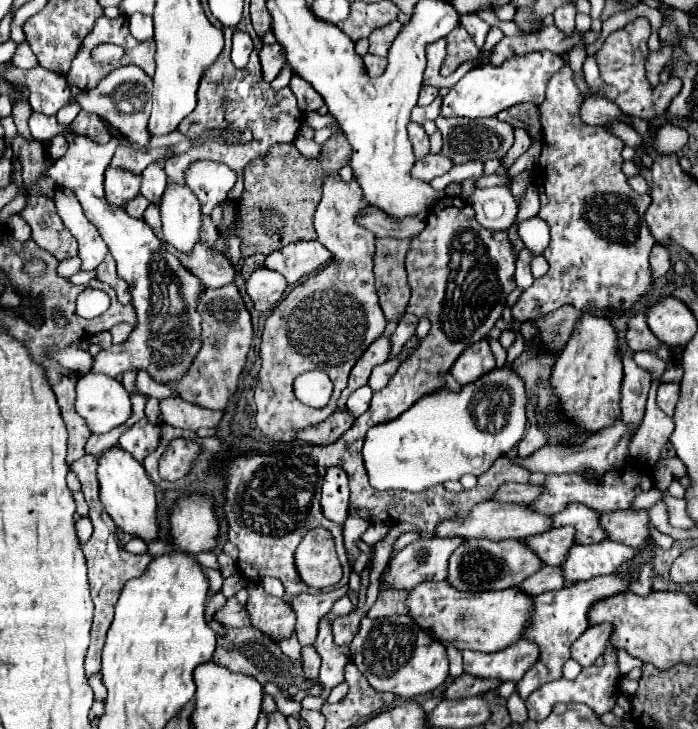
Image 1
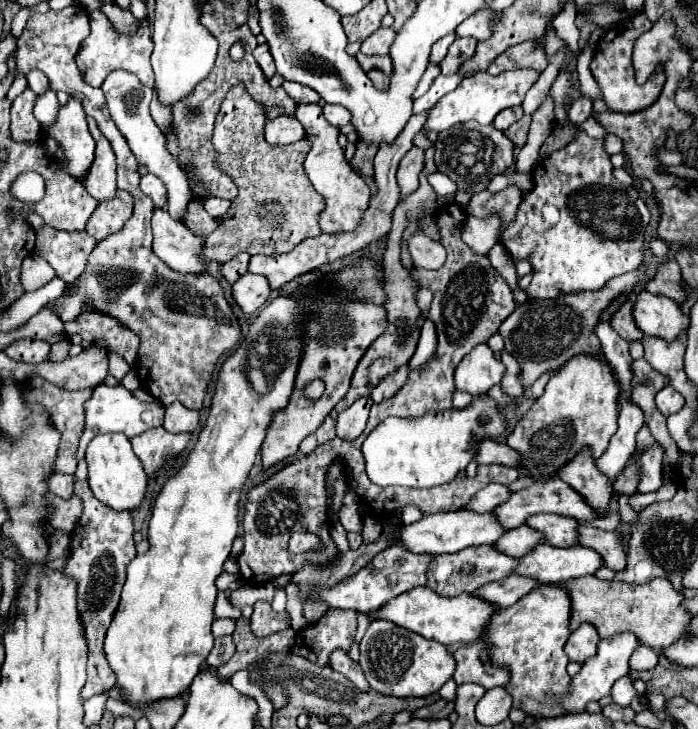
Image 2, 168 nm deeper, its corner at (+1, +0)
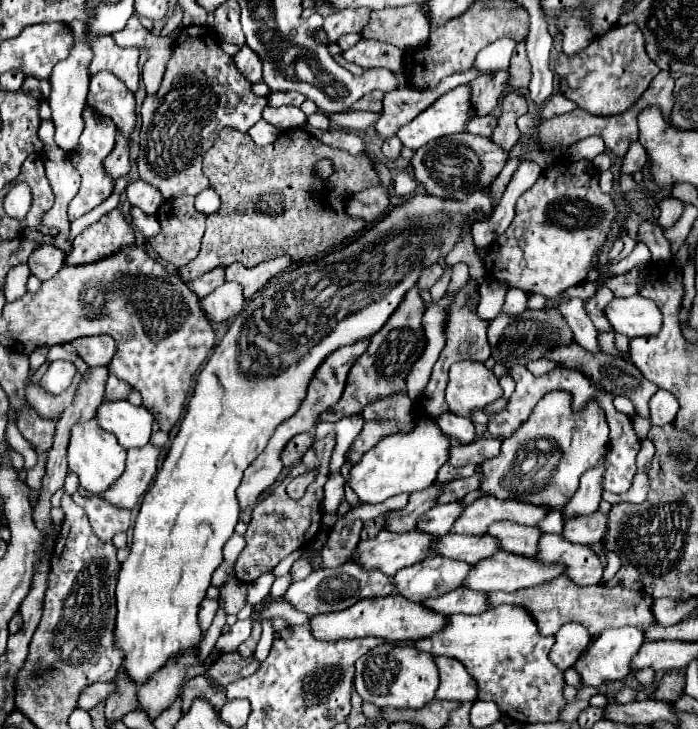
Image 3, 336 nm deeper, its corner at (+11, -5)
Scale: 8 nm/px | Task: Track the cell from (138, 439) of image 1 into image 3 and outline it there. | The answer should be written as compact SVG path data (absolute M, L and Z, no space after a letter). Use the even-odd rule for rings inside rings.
M151 444L137 450L129 450L127 468L121 474L121 478L117 478L117 482L113 482L113 486L103 494L91 494L91 496L103 498L111 506L131 510L149 488L157 472L157 458L159 458L159 448Z

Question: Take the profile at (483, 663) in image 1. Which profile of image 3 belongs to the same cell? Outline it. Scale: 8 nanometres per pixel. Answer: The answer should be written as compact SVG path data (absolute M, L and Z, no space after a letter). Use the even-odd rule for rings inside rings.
M435 658L435 666L439 670L439 690L437 700L477 700L477 684L473 682L471 674L465 670L465 666L453 658Z

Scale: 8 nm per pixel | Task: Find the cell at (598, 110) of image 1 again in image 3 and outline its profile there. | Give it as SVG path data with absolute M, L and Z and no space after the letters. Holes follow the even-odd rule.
M553 94L545 104L543 108L539 110L539 118L553 118L553 116L559 116L559 114L565 114L565 112L571 112L577 104L567 100L563 94Z

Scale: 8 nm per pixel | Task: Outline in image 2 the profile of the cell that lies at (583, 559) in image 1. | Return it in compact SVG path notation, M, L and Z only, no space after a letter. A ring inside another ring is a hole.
M541 543L531 553L527 553L527 557L521 557L519 575L535 577L539 583L563 583L563 581L577 579L583 575L593 575L601 565L603 565L603 559L595 549L589 549L583 545L573 545L573 547L563 549L563 547Z

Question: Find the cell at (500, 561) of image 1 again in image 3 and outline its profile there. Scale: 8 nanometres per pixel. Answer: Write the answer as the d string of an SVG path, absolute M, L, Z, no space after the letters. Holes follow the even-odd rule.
M441 556L425 558L393 576L395 592L411 602L423 602L425 598L437 598L449 590L461 586L469 572L467 562L447 560Z

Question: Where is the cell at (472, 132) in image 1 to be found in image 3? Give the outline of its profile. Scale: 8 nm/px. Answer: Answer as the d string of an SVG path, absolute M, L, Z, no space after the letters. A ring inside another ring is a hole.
M459 132L449 138L437 138L437 142L429 142L429 146L421 146L411 158L411 166L415 180L421 182L429 194L437 194L439 198L467 198L477 186L489 184L503 170L507 158L509 154L491 138Z

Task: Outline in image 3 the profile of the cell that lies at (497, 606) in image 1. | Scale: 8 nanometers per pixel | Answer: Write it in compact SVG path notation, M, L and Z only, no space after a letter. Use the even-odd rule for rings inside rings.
M389 594L383 598L365 598L357 604L329 614L317 614L309 618L311 634L317 640L335 642L335 640L349 640L349 638L365 638L365 636L379 636L389 640L417 640L425 634L433 634L433 630L441 628L441 622L445 622L445 616L431 614L431 610L425 610L421 604L409 602L407 598L401 598L399 594Z

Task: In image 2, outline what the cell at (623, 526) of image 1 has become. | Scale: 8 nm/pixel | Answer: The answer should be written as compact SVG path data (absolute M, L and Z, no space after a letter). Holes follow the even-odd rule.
M581 525L579 527L579 543L587 545L591 549L595 549L605 565L609 569L621 571L625 567L625 549L623 549L623 537L617 531L601 531L597 527L589 527L589 525Z

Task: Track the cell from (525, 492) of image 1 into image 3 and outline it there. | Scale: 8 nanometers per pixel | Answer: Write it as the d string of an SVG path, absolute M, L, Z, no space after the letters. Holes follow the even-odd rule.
M451 502L451 504L443 504L443 506L437 504L437 506L433 506L433 510L419 516L415 530L421 530L421 532L433 534L433 536L445 536L451 532L453 522L461 514L461 508L463 508L463 504L459 504L459 502Z

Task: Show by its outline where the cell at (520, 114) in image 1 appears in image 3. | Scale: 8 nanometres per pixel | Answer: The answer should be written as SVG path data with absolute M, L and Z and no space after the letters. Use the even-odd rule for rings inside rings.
M495 116L473 118L473 120L467 124L467 132L469 132L469 134L477 134L477 136L487 136L487 138L489 138L495 124L497 124L497 118L495 118Z

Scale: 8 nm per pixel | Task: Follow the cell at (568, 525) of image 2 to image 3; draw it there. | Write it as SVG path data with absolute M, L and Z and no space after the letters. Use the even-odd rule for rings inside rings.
M495 522L489 526L489 536L493 536L499 544L499 550L535 558L537 542L541 538L541 530L537 526L521 526L515 522Z

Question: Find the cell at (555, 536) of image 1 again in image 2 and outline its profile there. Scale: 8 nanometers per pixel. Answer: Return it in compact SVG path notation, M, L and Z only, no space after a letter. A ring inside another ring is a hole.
M521 525L519 529L511 529L507 535L503 535L495 547L503 549L503 553L511 557L525 557L529 551L533 551L535 545L543 541L543 533L529 525Z

